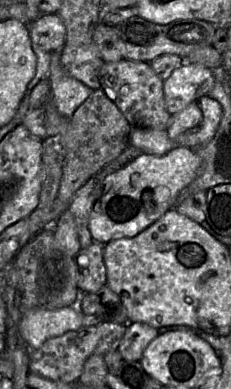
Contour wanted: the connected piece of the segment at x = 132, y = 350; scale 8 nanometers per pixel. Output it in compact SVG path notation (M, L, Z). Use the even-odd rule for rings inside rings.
M128 322L117 350L123 361L140 361L149 343L159 335L156 328L139 322Z

